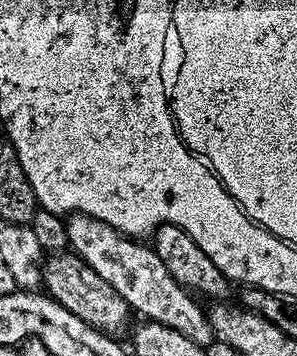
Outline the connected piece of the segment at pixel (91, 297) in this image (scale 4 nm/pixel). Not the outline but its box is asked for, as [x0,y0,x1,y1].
[45,252,133,335]

